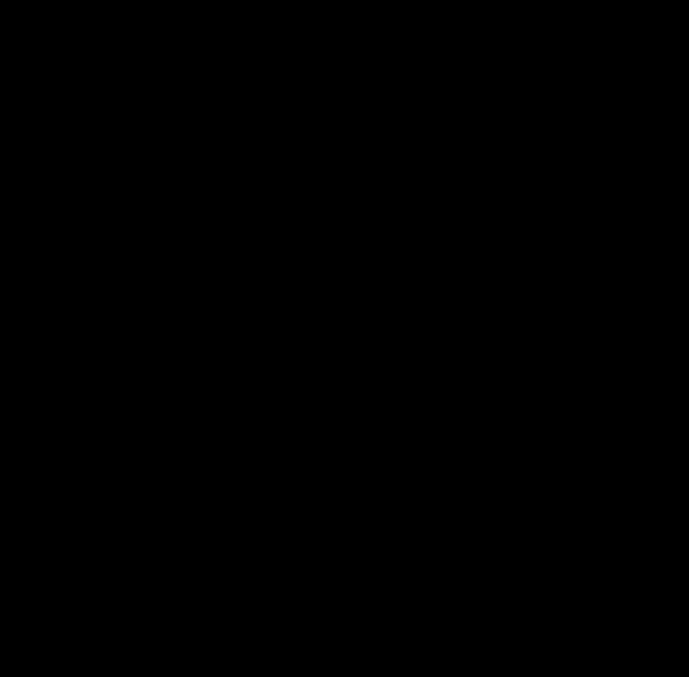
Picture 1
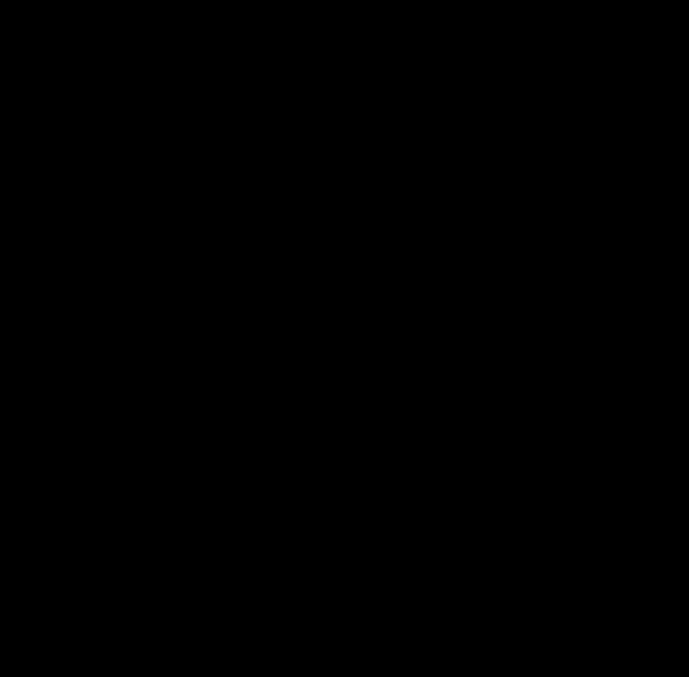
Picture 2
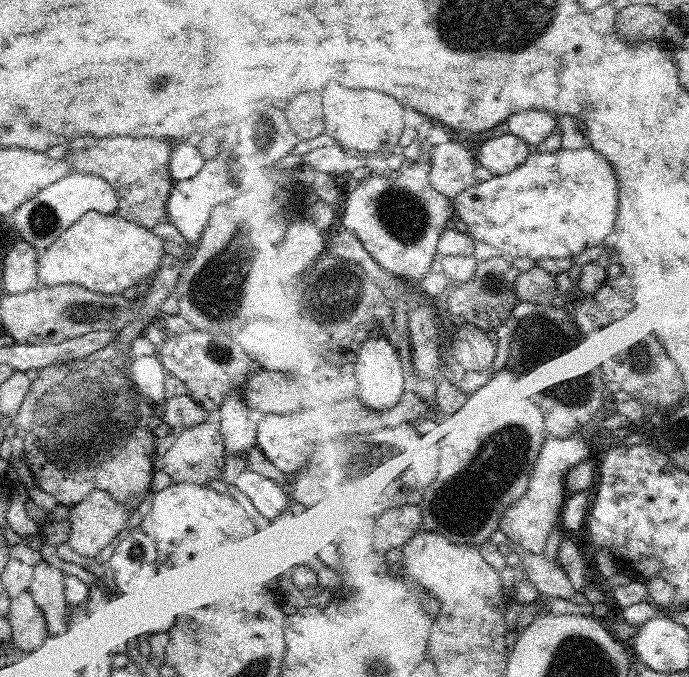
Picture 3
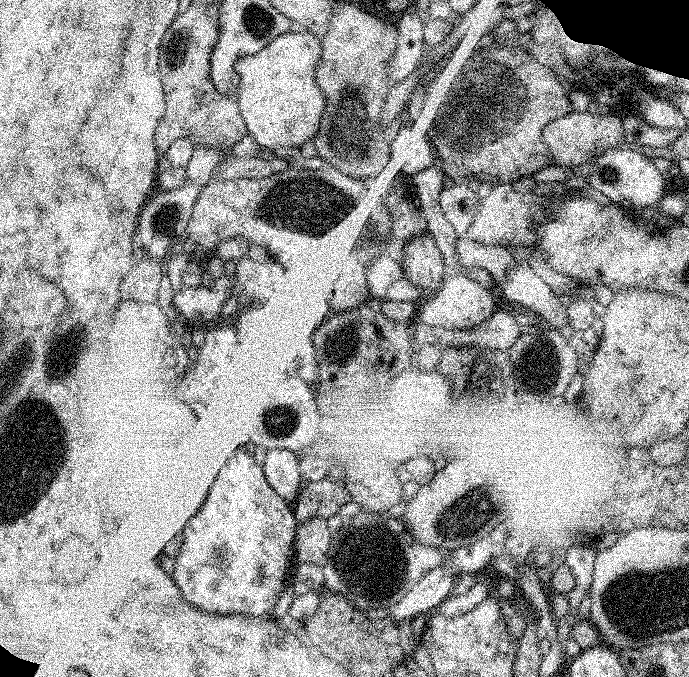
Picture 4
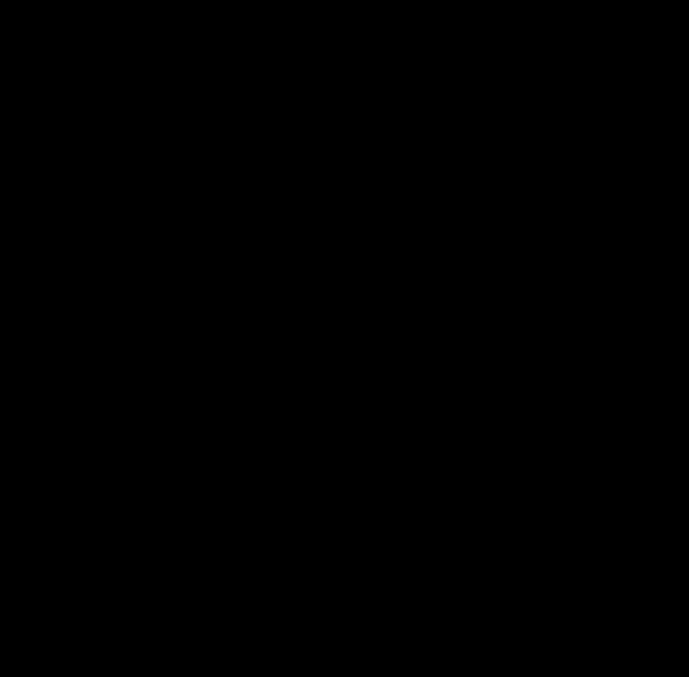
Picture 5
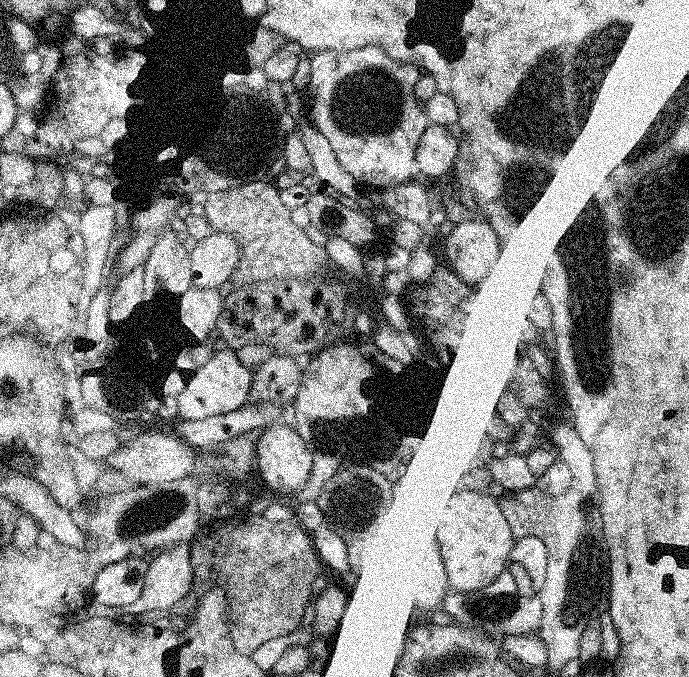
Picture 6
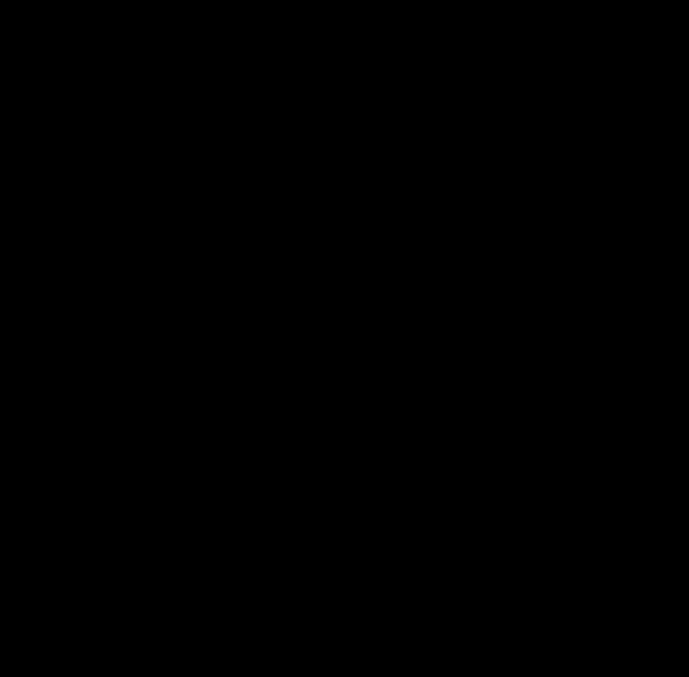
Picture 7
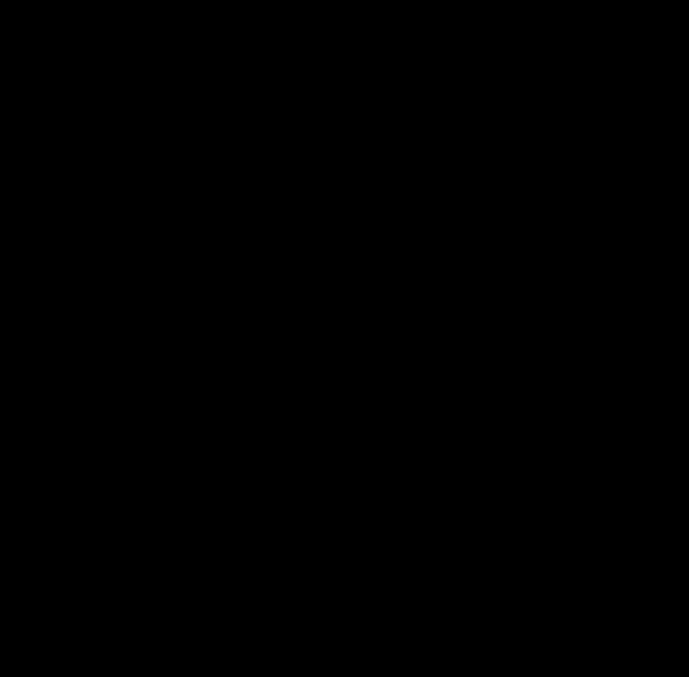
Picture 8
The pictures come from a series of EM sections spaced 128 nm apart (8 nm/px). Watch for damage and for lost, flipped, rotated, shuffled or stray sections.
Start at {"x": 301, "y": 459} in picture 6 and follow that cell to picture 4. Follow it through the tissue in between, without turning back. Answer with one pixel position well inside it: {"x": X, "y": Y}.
{"x": 424, "y": 265}

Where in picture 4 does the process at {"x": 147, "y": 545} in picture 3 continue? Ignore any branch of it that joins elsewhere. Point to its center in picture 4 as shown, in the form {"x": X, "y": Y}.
{"x": 628, "y": 179}

